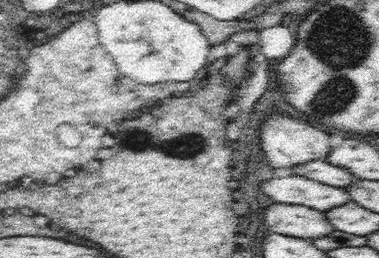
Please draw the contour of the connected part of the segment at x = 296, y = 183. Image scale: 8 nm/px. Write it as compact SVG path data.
M277 175L283 179L269 179L261 183L261 191L277 201L289 205L305 205L315 211L327 211L335 205L347 203L349 197L339 187L329 187L299 175Z

